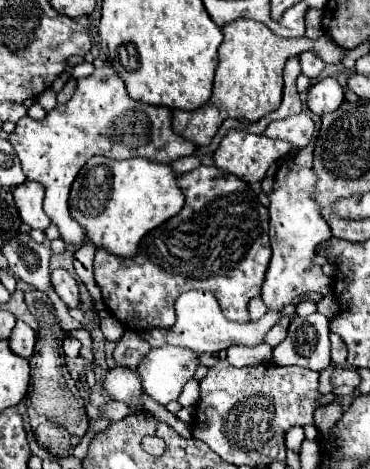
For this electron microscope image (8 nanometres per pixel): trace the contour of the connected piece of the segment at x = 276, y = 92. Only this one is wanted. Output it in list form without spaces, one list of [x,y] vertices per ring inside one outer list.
[[[245,17],[223,25],[223,35],[225,41],[219,47],[219,65],[215,71],[215,87],[209,103],[193,111],[173,111],[173,129],[197,145],[209,145],[227,117],[259,121],[263,115],[275,111],[283,97],[283,67],[291,57],[297,57],[303,51],[313,51],[325,63],[339,65],[345,59],[345,49],[337,47],[329,35],[321,35],[317,41],[307,37],[285,39],[277,37],[261,21]]]

